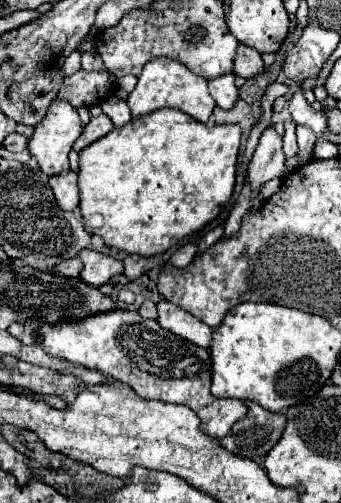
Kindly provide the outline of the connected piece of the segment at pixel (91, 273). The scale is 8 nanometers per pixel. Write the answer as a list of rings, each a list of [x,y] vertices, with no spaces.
[[[82,250],[78,254],[78,258],[84,262],[84,270],[80,274],[80,278],[90,284],[90,286],[102,286],[106,284],[112,276],[116,274],[122,274],[124,272],[124,264],[116,258],[110,258],[102,252],[96,252],[96,250]]]

